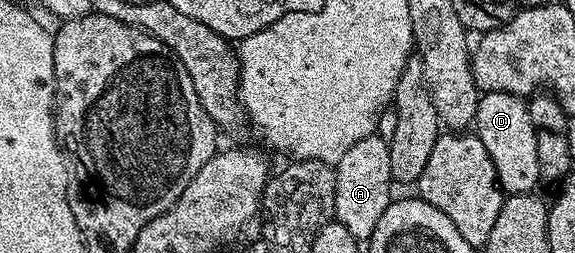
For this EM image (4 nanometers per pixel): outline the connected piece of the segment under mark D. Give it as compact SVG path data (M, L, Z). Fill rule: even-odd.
M484 92L476 102L474 134L486 146L490 162L494 162L496 180L505 193L517 196L531 192L541 183L538 170L538 141L530 123L527 103L521 97L505 92Z

